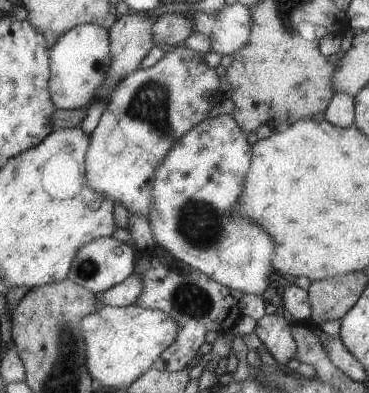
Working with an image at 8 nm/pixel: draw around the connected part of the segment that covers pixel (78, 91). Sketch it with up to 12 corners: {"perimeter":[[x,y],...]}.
{"perimeter":[[78,24],[48,49],[58,110],[86,107],[111,63],[109,32]]}

